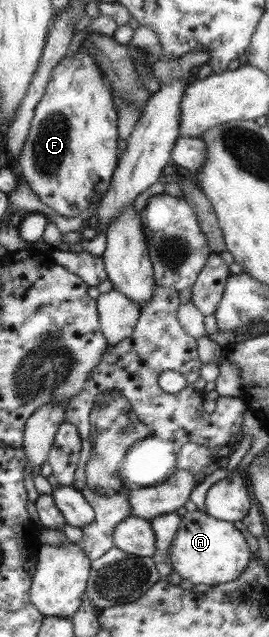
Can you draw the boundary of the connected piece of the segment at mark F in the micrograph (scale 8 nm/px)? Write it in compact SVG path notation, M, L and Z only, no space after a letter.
M80 46L76 53L62 58L51 69L43 95L33 109L29 131L23 141L21 153L17 157L18 173L23 176L23 180L41 203L61 217L75 218L78 221L85 216L85 210L89 205L99 202L99 199L103 198L108 191L119 157L116 145L117 112L113 108L108 86L95 60L90 57L85 47Z

